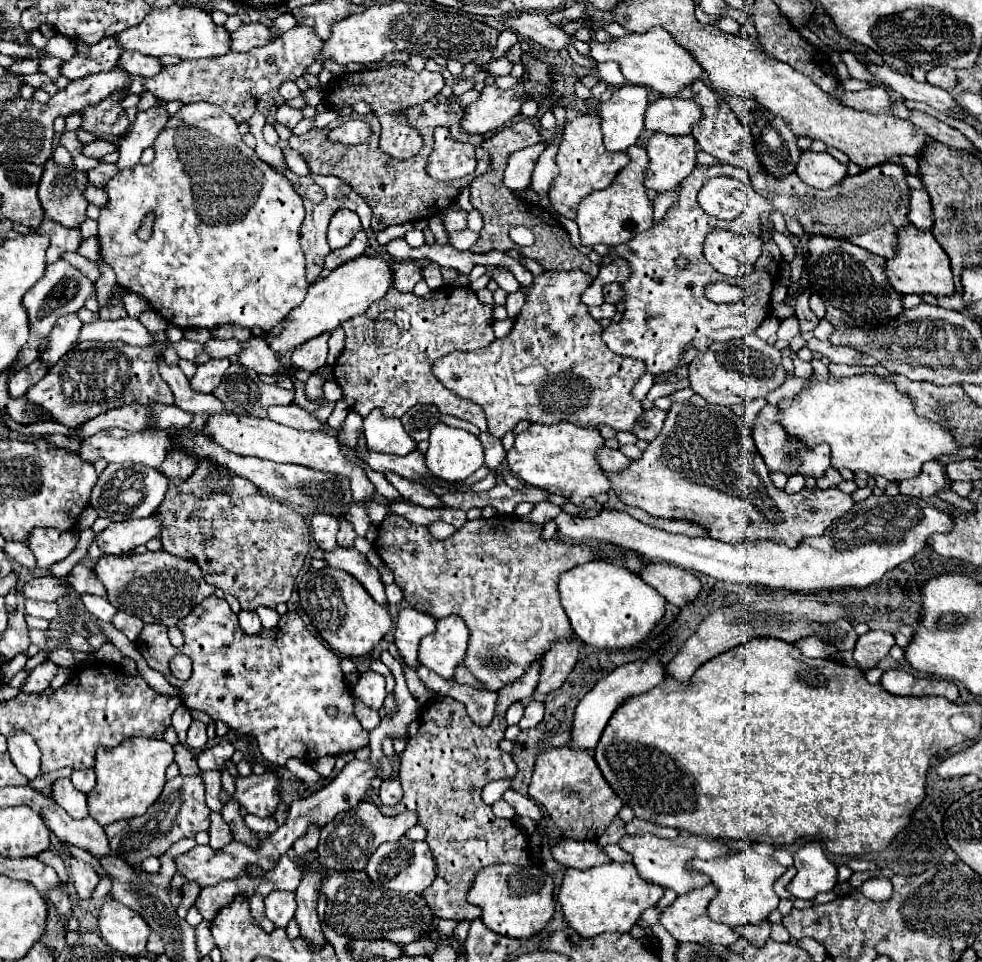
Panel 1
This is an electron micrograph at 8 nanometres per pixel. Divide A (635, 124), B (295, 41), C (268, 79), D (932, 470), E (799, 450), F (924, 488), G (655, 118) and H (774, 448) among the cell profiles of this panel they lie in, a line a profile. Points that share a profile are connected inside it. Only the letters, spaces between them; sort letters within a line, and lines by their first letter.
A
B C
D F
E
G
H

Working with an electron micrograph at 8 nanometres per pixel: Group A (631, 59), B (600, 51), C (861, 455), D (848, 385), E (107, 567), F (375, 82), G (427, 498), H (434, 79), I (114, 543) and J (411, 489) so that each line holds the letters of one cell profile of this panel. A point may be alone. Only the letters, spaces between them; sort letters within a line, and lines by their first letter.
A B
C D
E
F H
G J
I

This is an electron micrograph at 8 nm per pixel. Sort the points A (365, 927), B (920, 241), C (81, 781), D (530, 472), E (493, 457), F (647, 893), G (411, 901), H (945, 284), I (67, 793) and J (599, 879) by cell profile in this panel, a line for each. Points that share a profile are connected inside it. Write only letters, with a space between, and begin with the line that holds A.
A G
B H
C
D
E
F J
I

